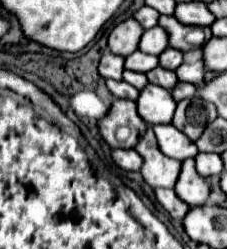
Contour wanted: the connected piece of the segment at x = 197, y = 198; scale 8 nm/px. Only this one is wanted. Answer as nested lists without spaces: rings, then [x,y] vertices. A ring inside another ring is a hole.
[[[185,159],[183,167],[181,167],[181,175],[179,181],[175,185],[175,191],[179,193],[179,197],[189,203],[191,207],[197,205],[205,205],[205,201],[211,195],[211,185],[207,183],[205,177],[201,177],[195,169],[195,159]]]

